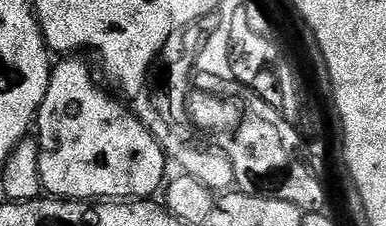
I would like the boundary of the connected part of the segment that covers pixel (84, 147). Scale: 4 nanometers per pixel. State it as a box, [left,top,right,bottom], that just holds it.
[37,60,169,203]

